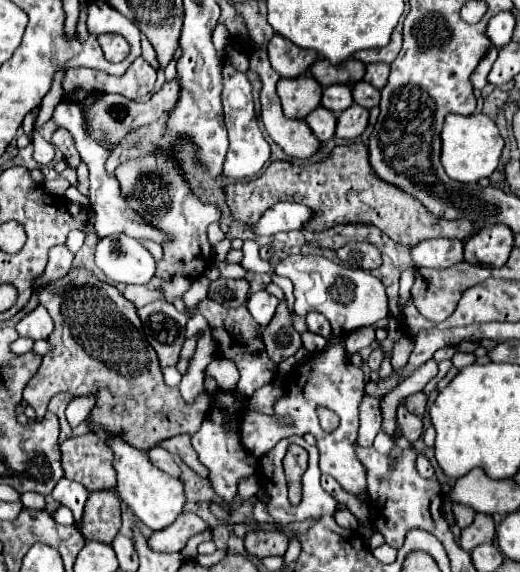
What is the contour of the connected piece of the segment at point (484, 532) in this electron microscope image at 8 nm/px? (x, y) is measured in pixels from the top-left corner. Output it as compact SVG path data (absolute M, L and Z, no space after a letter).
M476 513L474 523L468 529L462 529L460 547L464 551L472 551L476 545L490 543L494 539L494 519L484 513Z

